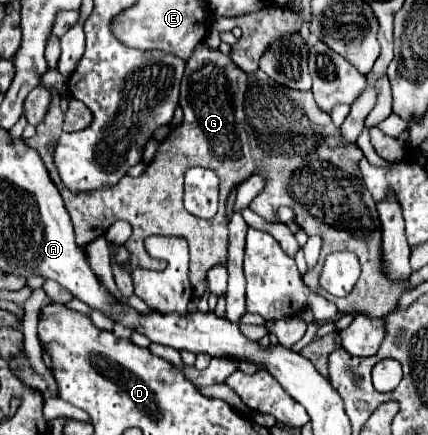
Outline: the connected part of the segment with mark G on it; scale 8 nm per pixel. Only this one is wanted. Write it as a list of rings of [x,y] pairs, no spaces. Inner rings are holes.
[[[197,44],[181,80],[179,104],[183,108],[183,122],[159,144],[153,162],[139,178],[121,178],[117,186],[91,192],[71,192],[63,186],[55,170],[53,152],[63,132],[63,112],[59,108],[59,92],[55,88],[49,88],[49,92],[49,110],[37,124],[37,134],[25,144],[39,150],[53,184],[65,200],[79,246],[87,246],[103,236],[113,222],[127,220],[133,226],[133,234],[125,242],[129,260],[123,262],[123,268],[163,270],[167,262],[147,254],[143,246],[145,238],[155,234],[185,238],[191,254],[191,286],[201,298],[207,290],[207,272],[217,264],[227,264],[227,196],[231,188],[245,182],[249,176],[259,174],[265,178],[265,188],[251,200],[249,208],[273,222],[275,210],[279,206],[289,206],[295,212],[295,222],[307,236],[321,236],[321,258],[315,268],[303,276],[304,283],[322,295],[319,277],[326,256],[349,250],[359,256],[361,276],[349,295],[334,302],[339,312],[361,310],[367,316],[387,316],[395,310],[395,302],[405,292],[407,282],[395,286],[379,274],[379,216],[359,172],[359,158],[363,152],[357,144],[345,142],[341,130],[331,122],[331,116],[315,104],[311,92],[279,86],[279,82],[273,82],[263,72],[245,74],[243,70],[237,70],[229,56]],[[191,166],[211,168],[221,180],[219,212],[211,220],[195,218],[183,208],[183,176]]]

